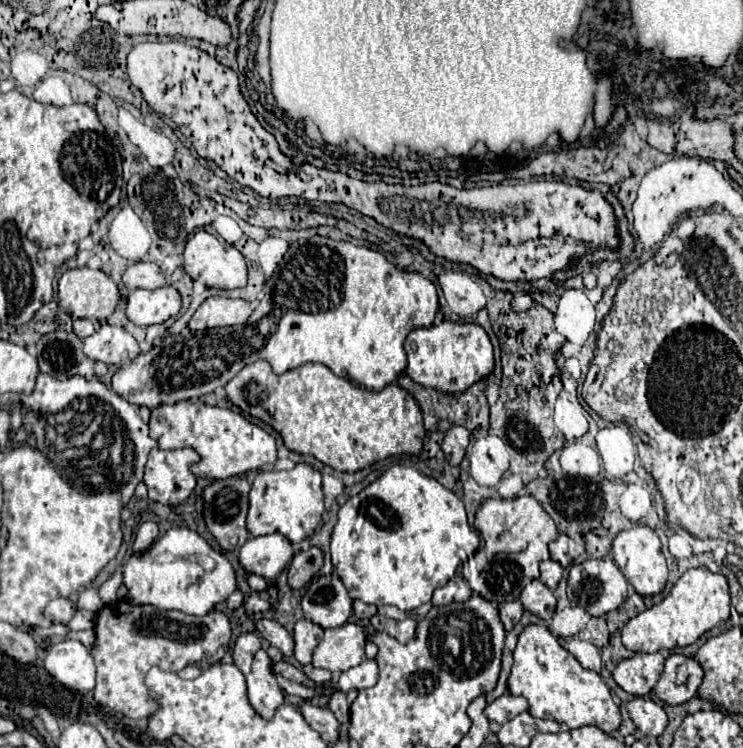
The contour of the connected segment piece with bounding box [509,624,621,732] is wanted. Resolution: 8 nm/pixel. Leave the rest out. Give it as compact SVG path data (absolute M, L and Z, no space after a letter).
M529 624L519 636L509 676L509 692L513 696L523 696L529 702L529 714L533 718L551 718L569 728L593 724L603 732L613 732L621 724L619 708L601 676L593 670L581 668L575 656L569 654L559 640L553 638L549 628L541 624Z

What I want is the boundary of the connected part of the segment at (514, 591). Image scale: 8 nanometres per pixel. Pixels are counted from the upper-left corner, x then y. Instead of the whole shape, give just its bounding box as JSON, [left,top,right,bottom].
[467,496,559,604]

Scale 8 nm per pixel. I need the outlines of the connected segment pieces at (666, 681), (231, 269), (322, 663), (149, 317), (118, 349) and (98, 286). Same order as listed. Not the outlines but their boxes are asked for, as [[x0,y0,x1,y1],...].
[[653,654,703,706],[185,230,247,288],[313,624,365,672],[127,286,181,326],[83,324,139,364],[59,268,117,322]]

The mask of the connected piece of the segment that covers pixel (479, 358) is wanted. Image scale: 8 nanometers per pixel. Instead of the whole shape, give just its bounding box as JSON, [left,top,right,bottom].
[405,320,493,392]

